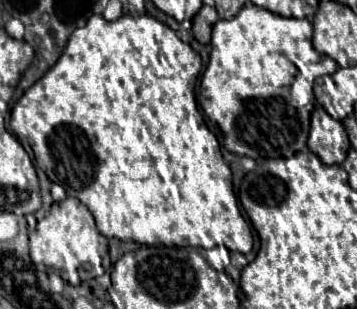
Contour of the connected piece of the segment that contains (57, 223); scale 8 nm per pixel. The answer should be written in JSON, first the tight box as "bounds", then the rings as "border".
{"bounds":[29,198,110,286],"border":[[[65,198],[63,202],[55,202],[49,214],[37,222],[35,232],[29,236],[29,252],[35,264],[45,264],[59,272],[59,276],[77,286],[83,280],[91,280],[103,272],[106,262],[110,259],[108,240],[97,232],[95,220],[91,212],[77,198]]]}

